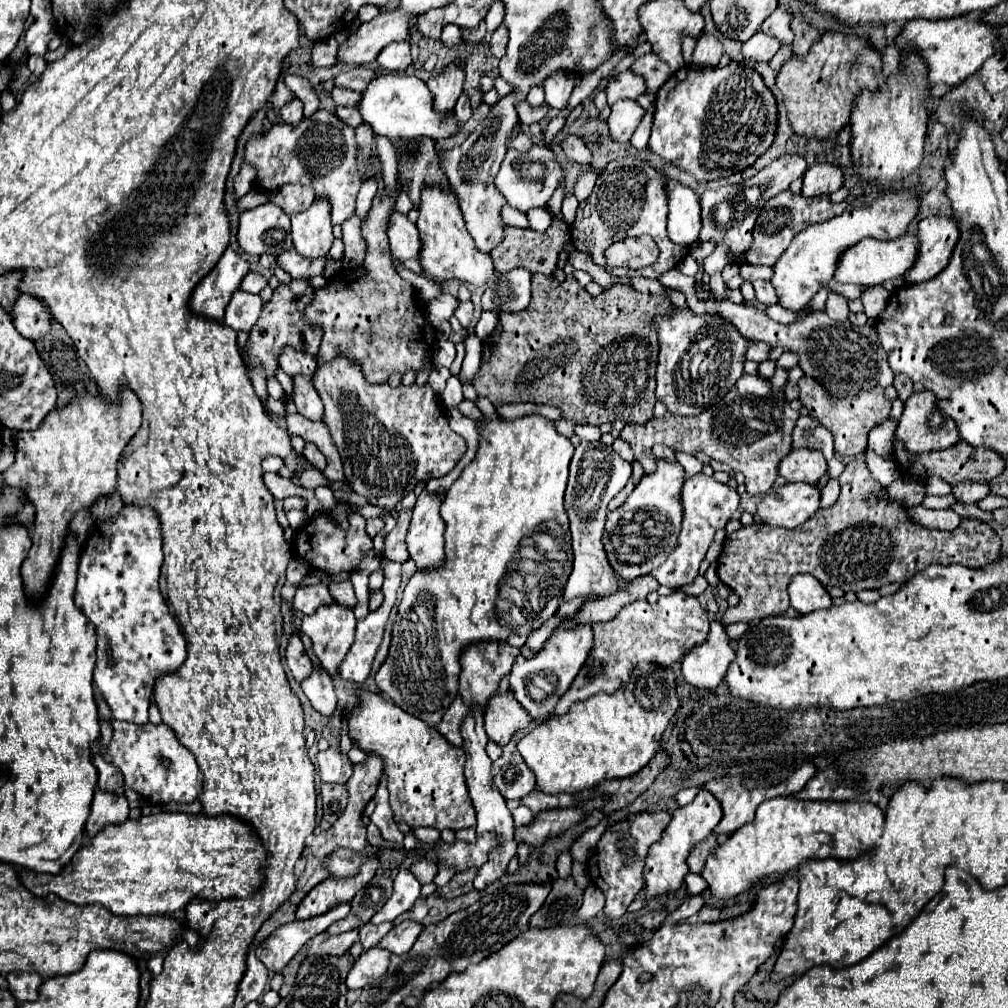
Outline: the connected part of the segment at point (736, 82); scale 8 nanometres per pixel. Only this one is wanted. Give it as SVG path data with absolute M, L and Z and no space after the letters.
M737 62L723 68L681 68L659 88L649 150L697 180L717 180L751 166L773 142L777 126L777 104L763 78Z

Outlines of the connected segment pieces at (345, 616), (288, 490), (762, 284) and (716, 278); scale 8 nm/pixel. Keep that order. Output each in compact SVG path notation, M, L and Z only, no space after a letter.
M339 602L319 606L315 614L301 618L301 632L313 640L313 650L331 676L353 646L355 624L353 608Z
M265 474L263 480L265 480L269 492L271 492L277 500L283 500L283 498L287 498L287 496L301 496L301 498L305 498L305 500L311 504L311 512L313 512L313 514L317 512L319 502L317 502L313 490L307 490L307 488L303 488L303 486L297 486L297 484L289 482L289 478L281 478L279 474Z
M757 280L753 284L753 288L755 288L755 294L757 294L757 302L761 302L765 306L775 304L777 296L775 296L775 290L773 290L773 286L771 286L769 280Z
M715 273L711 275L709 285L716 299L724 296L728 289L725 282L723 282L721 273Z

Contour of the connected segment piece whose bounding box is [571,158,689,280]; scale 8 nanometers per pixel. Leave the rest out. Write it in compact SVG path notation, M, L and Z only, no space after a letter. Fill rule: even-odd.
M623 158L623 160L613 160L613 162L609 162L609 164L607 164L607 168L605 168L605 170L603 170L603 172L601 172L599 176L597 176L597 182L595 182L595 188L593 188L593 192L591 192L591 196L589 196L587 200L583 200L583 202L579 202L579 208L577 208L577 216L575 216L575 222L573 222L573 228L571 228L571 238L573 238L573 244L577 246L577 250L581 250L581 252L585 252L585 254L589 254L589 256L593 258L593 262L597 262L597 266L603 266L603 268L605 268L605 270L609 270L609 274L613 274L613 276L635 276L635 274L637 274L637 276L643 276L643 278L653 278L653 280L657 280L659 276L663 276L665 272L669 272L671 268L675 268L675 266L677 266L677 264L681 262L681 258L685 258L685 256L687 256L687 252L689 252L689 250L687 250L685 246L677 246L677 244L673 244L673 242L669 240L669 236L667 236L667 194L665 194L665 176L661 176L661 174L659 174L659 172L657 172L655 168L651 168L651 166L647 164L647 162L643 162L643 160L639 160L639 158ZM641 234L649 234L649 236L653 236L653 240L655 240L655 244L659 246L659 252L661 252L661 254L659 254L659 258L657 258L657 262L655 262L653 266L649 266L649 268L643 268L643 270L639 270L639 274L637 274L637 270L627 270L627 268L609 268L609 266L605 264L605 256L603 256L603 252L605 252L605 250L607 250L607 248L609 248L609 246L611 246L613 242L617 242L619 238L627 238L627 236L641 236Z

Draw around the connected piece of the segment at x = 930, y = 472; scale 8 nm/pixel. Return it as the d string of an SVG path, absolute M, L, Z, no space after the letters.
M895 440L895 458L901 464L901 472L905 476L919 476L921 480L929 480L931 476L937 476L937 478L943 478L951 486L957 486L961 482L985 482L985 484L989 484L1005 468L1003 456L999 456L995 450L981 448L981 446L975 448L963 440L955 446L951 446L949 450L929 452L929 454L911 454L903 448L901 442Z

